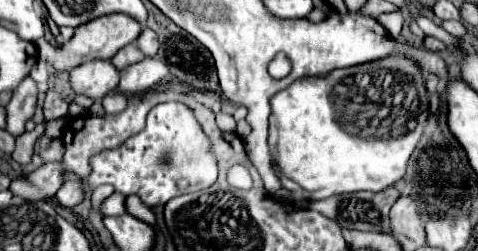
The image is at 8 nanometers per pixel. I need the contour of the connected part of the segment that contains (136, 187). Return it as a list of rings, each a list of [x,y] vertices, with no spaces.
[[[175,101],[153,107],[147,115],[145,129],[141,133],[129,137],[123,145],[119,145],[117,149],[107,149],[107,151],[91,157],[91,175],[89,175],[89,181],[93,181],[93,187],[109,183],[115,187],[117,193],[123,193],[125,197],[137,195],[149,207],[165,205],[169,199],[183,195],[183,193],[201,191],[201,189],[213,185],[215,179],[217,179],[217,159],[211,151],[211,139],[199,127],[199,121],[195,119],[193,111],[187,105],[175,103]]]

